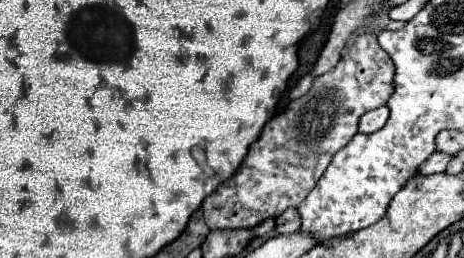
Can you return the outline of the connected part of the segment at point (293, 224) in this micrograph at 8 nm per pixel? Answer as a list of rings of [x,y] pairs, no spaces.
[[[290,208],[276,218],[276,234],[292,234],[298,228],[300,228],[300,214],[296,208]]]

